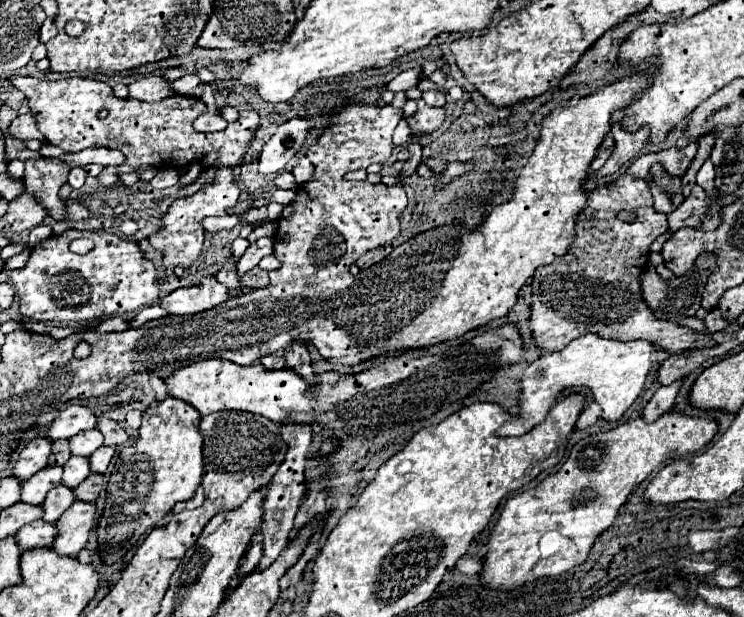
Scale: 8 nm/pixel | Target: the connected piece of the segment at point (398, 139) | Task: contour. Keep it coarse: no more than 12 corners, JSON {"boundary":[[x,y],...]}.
{"boundary":[[407,120],[397,124],[393,132],[393,148],[411,140]]}

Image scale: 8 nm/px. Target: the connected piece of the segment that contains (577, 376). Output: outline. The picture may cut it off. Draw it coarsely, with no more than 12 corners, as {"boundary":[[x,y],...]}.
{"boundary":[[597,334],[541,354],[521,378],[517,412],[497,434],[543,422],[565,388],[589,388],[605,422],[637,400],[647,340]]}

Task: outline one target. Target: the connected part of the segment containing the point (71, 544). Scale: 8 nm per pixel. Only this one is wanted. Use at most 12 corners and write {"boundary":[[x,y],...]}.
{"boundary":[[75,502],[55,522],[51,550],[73,556],[85,548],[95,504]]}

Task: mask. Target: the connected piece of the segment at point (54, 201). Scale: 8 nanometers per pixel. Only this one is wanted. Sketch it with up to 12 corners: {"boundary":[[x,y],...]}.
{"boundary":[[61,160],[25,162],[25,190],[53,220],[65,220],[59,188],[69,166]]}

